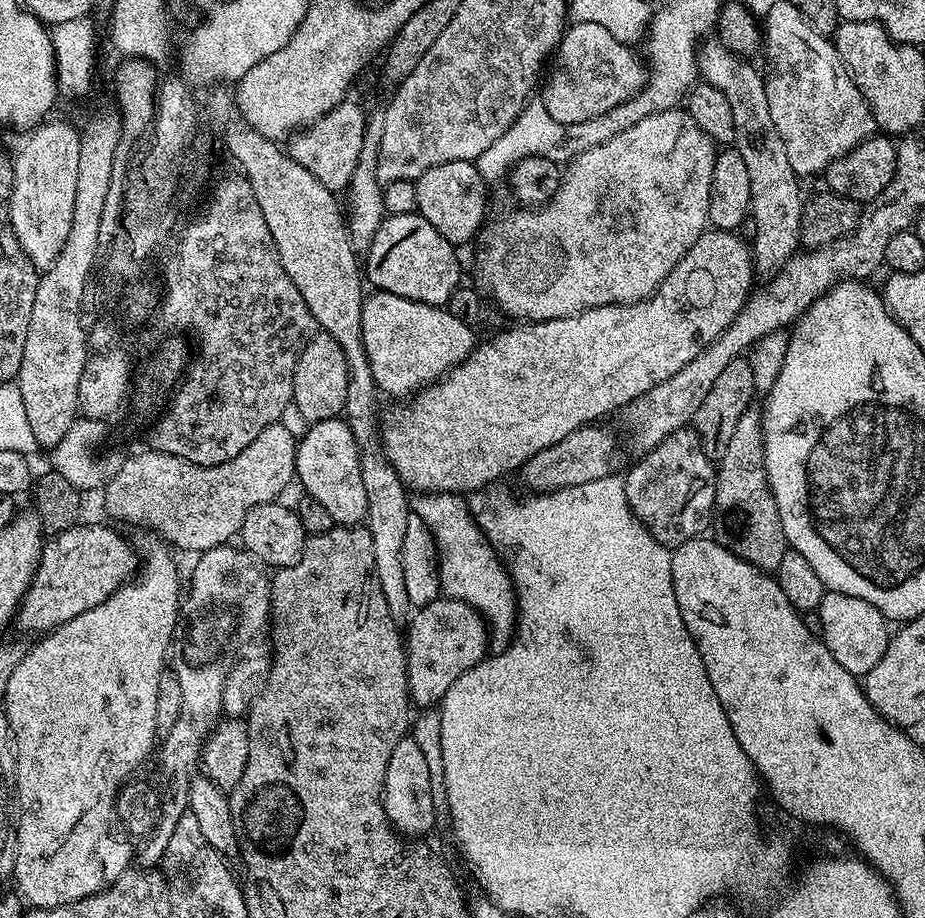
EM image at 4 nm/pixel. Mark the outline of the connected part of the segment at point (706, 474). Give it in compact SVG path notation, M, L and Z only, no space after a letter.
M685 426L674 430L669 436L662 438L658 446L643 453L637 460L640 461L629 470L628 476L623 477L626 498L630 502L632 513L648 527L648 533L659 544L675 546L697 539L703 533L700 531L704 527L707 529L713 523L713 511L716 507L717 465L712 457L706 454L695 427Z

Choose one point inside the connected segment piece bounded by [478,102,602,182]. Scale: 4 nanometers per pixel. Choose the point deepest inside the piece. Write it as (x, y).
(534, 133)

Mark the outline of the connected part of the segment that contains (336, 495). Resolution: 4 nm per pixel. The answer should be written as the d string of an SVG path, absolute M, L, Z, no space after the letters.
M344 418L319 420L307 429L309 432L299 437L296 446L296 474L307 495L326 506L333 525L356 526L368 515L366 486L362 482L360 453L349 421Z

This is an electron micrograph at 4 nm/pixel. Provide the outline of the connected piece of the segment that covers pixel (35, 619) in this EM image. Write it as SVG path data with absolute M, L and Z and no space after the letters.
M75 524L70 530L51 537L43 545L43 554L37 572L33 576L28 593L20 604L18 625L24 632L47 634L56 631L66 622L78 618L86 610L94 610L106 598L113 596L119 588L125 587L137 575L136 552L112 528L103 528L100 524Z

